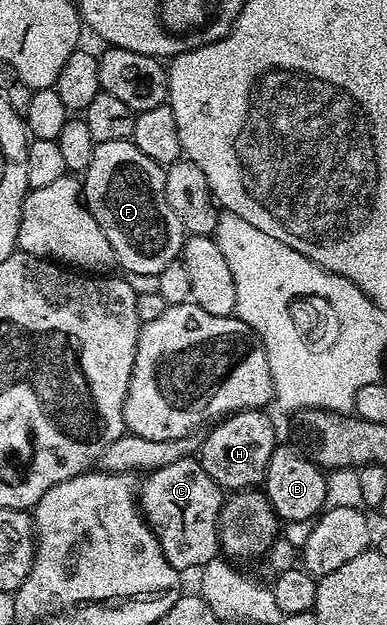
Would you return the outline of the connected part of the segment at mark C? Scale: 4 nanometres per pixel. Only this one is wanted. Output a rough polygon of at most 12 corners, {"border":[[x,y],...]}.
{"border":[[197,457],[151,470],[140,513],[180,572],[219,557],[224,491]]}

